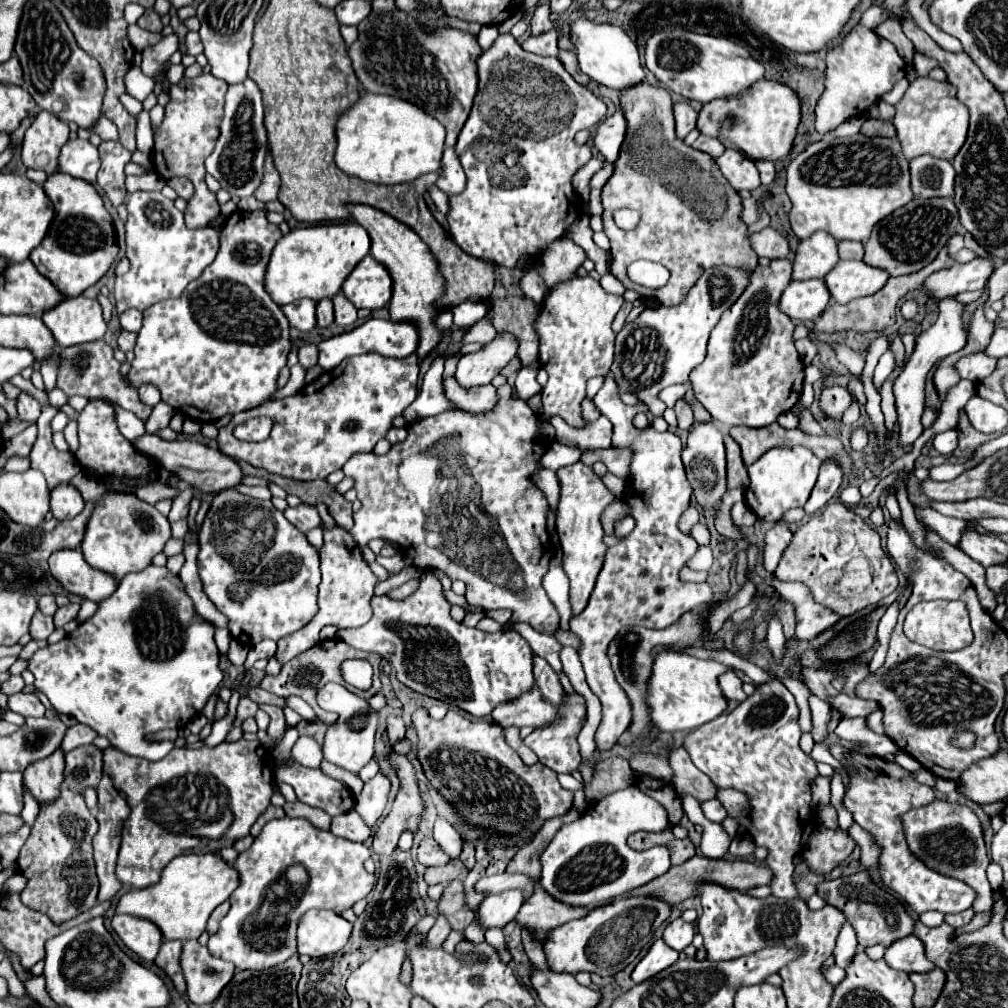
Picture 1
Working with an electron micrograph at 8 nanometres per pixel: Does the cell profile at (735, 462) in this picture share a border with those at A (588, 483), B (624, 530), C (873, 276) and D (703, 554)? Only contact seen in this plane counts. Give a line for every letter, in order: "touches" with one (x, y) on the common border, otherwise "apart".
A: apart
B: apart
C: apart
D: apart

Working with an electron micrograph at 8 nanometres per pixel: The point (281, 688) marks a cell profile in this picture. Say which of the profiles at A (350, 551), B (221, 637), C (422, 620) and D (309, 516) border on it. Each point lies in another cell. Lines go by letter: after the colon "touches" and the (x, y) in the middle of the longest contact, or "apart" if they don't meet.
A: touches (300, 652)
B: apart
C: touches (359, 649)
D: apart

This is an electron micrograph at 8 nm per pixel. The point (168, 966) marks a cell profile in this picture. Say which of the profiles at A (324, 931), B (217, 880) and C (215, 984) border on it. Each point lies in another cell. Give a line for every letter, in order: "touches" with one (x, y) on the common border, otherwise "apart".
A: apart
B: touches (173, 939)
C: touches (181, 971)

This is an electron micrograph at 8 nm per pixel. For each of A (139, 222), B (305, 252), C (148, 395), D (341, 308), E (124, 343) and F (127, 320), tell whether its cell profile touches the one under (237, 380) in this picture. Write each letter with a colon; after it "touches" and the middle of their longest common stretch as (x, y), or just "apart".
A: touches (193, 279)
B: touches (264, 276)
C: touches (153, 386)
D: apart
E: touches (136, 341)
F: touches (141, 323)

